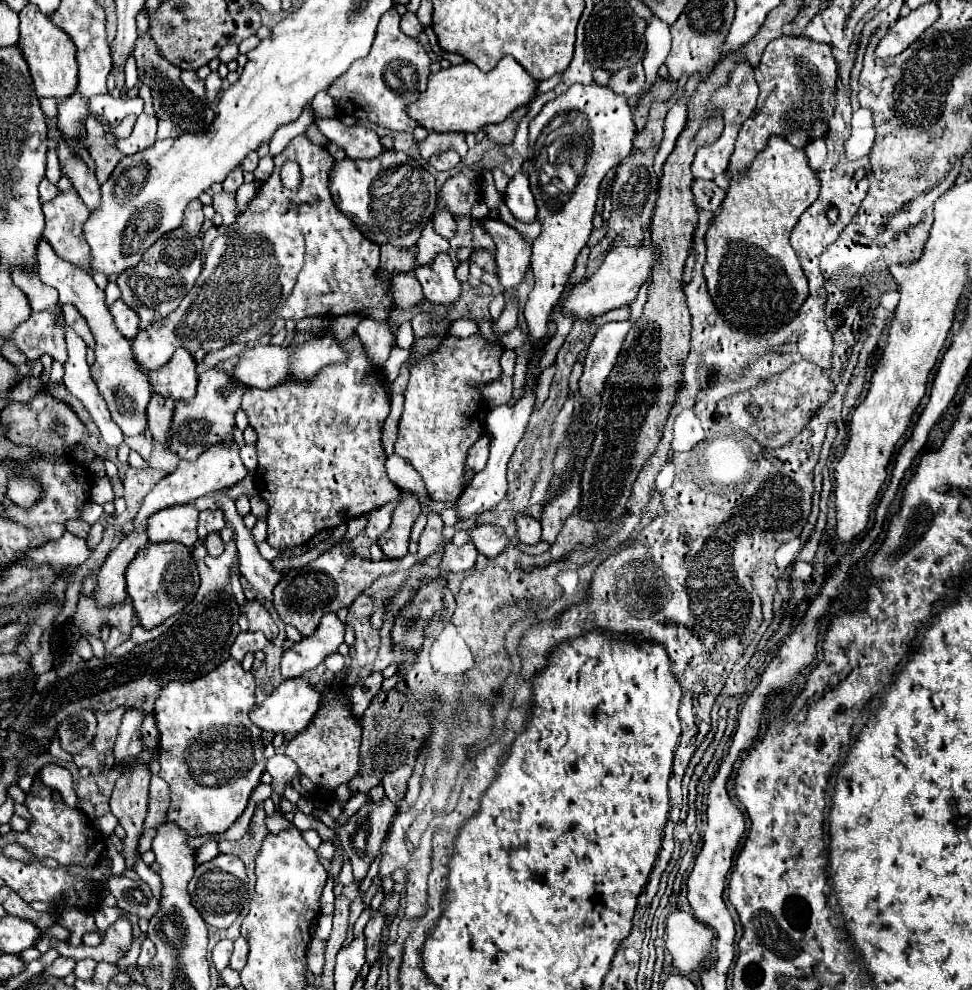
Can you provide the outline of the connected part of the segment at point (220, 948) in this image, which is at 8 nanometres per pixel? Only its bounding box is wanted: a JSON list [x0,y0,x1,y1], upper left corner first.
[213,940,233,972]

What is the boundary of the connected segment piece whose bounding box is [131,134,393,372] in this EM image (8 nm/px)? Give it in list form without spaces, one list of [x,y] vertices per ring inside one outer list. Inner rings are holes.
[[[301,134],[301,136],[293,138],[289,142],[289,146],[281,154],[273,156],[273,162],[275,162],[273,174],[269,176],[267,182],[263,182],[259,186],[257,196],[249,202],[247,210],[241,216],[237,216],[237,220],[229,228],[225,228],[225,226],[213,226],[211,230],[205,232],[205,236],[203,236],[205,246],[203,246],[203,270],[201,270],[201,276],[197,278],[195,286],[189,290],[189,294],[183,298],[183,302],[177,306],[177,310],[171,312],[169,316],[165,316],[163,320],[157,320],[157,322],[153,322],[147,328],[141,328],[137,332],[137,336],[131,340],[133,358],[139,364],[139,368],[143,368],[143,372],[153,372],[153,370],[161,368],[163,364],[167,364],[171,360],[173,352],[177,350],[177,346],[183,346],[183,348],[187,348],[193,354],[199,348],[205,348],[207,352],[211,352],[211,350],[219,350],[219,348],[229,346],[229,344],[235,344],[235,342],[241,342],[241,344],[257,342],[261,336],[265,336],[265,334],[271,332],[273,324],[279,318],[283,318],[283,320],[301,320],[301,318],[307,318],[307,316],[329,316],[329,318],[335,318],[335,316],[345,316],[345,314],[365,314],[365,316],[369,316],[369,318],[373,318],[377,322],[383,322],[383,320],[389,318],[389,312],[393,308],[393,296],[391,296],[393,280],[391,278],[379,278],[379,244],[371,244],[371,240],[367,240],[359,232],[359,228],[355,228],[355,224],[351,224],[351,220],[347,216],[343,216],[343,212],[339,212],[339,208],[335,206],[335,202],[333,202],[333,198],[329,194],[327,184],[329,184],[329,170],[335,164],[333,156],[325,148],[315,146],[313,142],[309,142],[309,138],[305,134]],[[285,160],[295,160],[301,166],[301,178],[303,178],[303,182],[301,182],[301,188],[297,192],[291,192],[291,190],[287,190],[287,188],[281,186],[279,170],[281,170],[281,166],[283,166]]]

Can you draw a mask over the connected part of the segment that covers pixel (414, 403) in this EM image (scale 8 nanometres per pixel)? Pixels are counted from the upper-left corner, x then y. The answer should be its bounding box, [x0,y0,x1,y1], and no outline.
[395,332,501,502]

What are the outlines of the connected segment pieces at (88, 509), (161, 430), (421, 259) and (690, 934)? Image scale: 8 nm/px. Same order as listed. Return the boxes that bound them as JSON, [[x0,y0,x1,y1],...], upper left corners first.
[[79,500,103,524],[147,392,175,446],[417,218,449,264],[667,912,713,974]]

